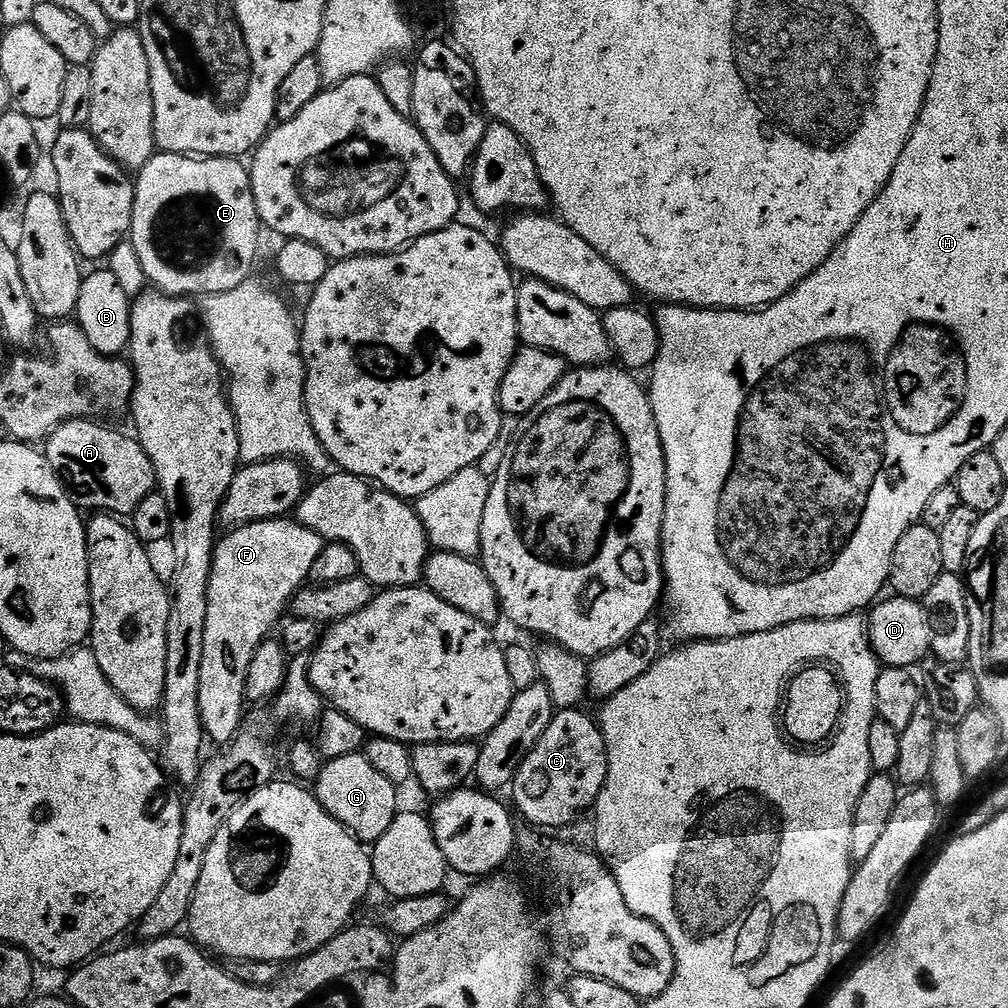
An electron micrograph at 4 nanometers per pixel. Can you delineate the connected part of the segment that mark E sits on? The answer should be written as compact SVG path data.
M157 151L156 155L146 162L146 166L139 169L135 177L136 197L134 198L134 214L132 215L132 230L130 243L134 250L138 250L138 262L142 262L145 281L155 286L159 291L169 296L183 296L185 298L207 298L214 294L222 294L226 290L234 290L234 286L242 286L253 275L252 263L256 260L256 251L260 248L260 232L262 225L260 215L256 209L254 194L252 193L252 178L247 167L240 165L236 158L197 158L182 156L179 152Z

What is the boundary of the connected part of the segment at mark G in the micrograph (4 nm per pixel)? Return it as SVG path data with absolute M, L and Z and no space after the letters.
M360 752L327 761L314 781L314 795L326 814L330 814L365 846L376 844L378 838L390 830L390 822L394 822L398 811L396 792L397 785L389 782L383 774L378 774L378 770L374 770Z

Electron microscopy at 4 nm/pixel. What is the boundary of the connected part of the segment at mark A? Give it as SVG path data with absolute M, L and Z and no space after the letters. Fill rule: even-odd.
M92 418L68 420L64 424L59 424L49 434L42 451L47 456L52 469L55 470L60 483L68 491L68 497L75 502L77 508L81 510L89 508L89 513L92 514L111 514L128 518L134 510L138 510L138 502L142 502L142 498L157 491L156 471L146 450L142 450L139 440L131 435L123 436L112 428L103 428L100 424L103 423Z

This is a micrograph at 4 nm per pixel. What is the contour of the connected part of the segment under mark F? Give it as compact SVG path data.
M292 518L242 524L227 534L229 536L217 543L216 550L212 554L206 606L206 635L202 641L202 674L198 678L200 721L204 727L205 737L211 743L213 740L216 746L230 743L239 732L240 723L246 715L244 704L246 705L248 694L250 662L258 646L273 635L274 629L289 611L293 596L305 587L310 566L314 566L318 554L322 554L326 543L317 532L296 523Z

